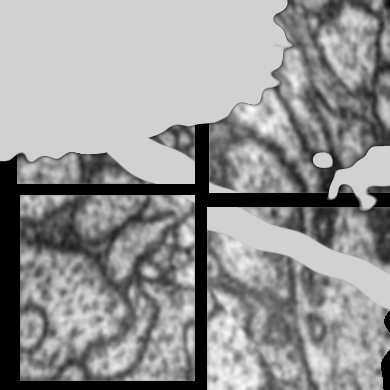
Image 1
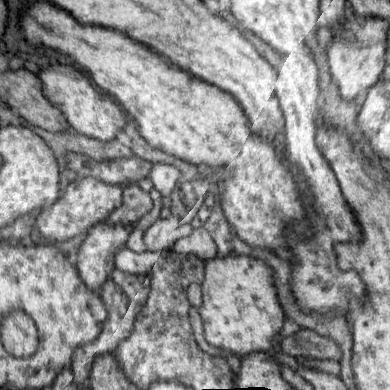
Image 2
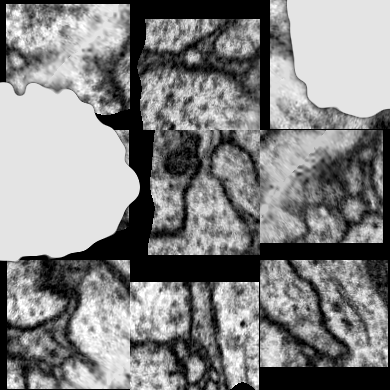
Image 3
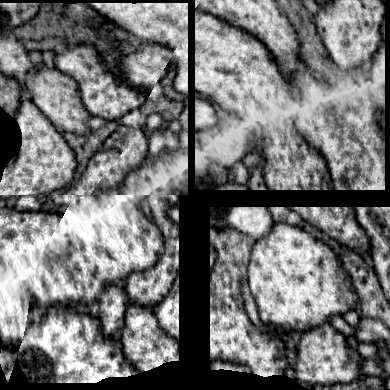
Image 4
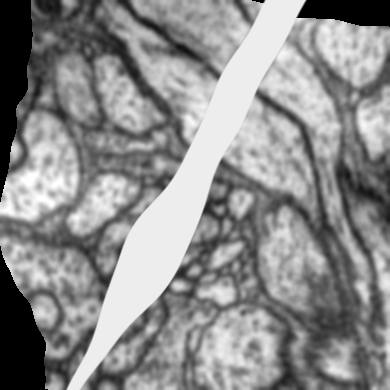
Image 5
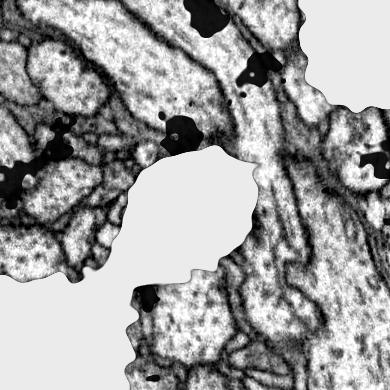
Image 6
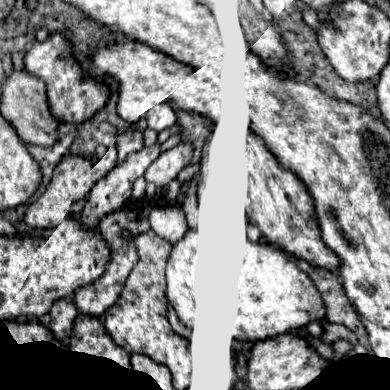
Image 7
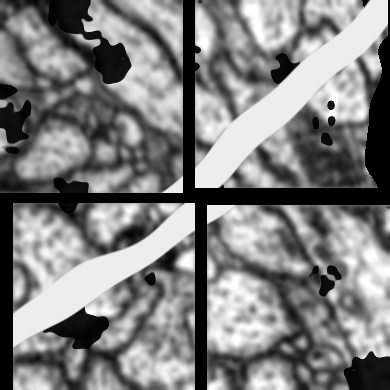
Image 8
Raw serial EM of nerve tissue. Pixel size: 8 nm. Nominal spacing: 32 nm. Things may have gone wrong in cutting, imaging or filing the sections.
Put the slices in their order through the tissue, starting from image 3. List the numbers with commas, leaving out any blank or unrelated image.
3, 7, 4, 8, 1, 5, 2, 6

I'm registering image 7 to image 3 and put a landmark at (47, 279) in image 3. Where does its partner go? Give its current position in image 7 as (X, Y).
(87, 68)

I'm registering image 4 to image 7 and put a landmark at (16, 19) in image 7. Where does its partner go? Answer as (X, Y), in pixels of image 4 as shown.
(44, 20)

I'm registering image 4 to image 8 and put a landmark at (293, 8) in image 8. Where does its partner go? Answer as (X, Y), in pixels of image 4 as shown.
(371, 27)

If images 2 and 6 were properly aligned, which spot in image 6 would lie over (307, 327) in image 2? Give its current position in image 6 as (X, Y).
(261, 341)

